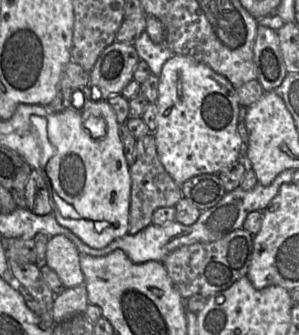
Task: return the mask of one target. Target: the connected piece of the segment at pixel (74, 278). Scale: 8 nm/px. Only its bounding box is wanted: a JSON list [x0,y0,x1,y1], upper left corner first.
[45,235,85,288]

